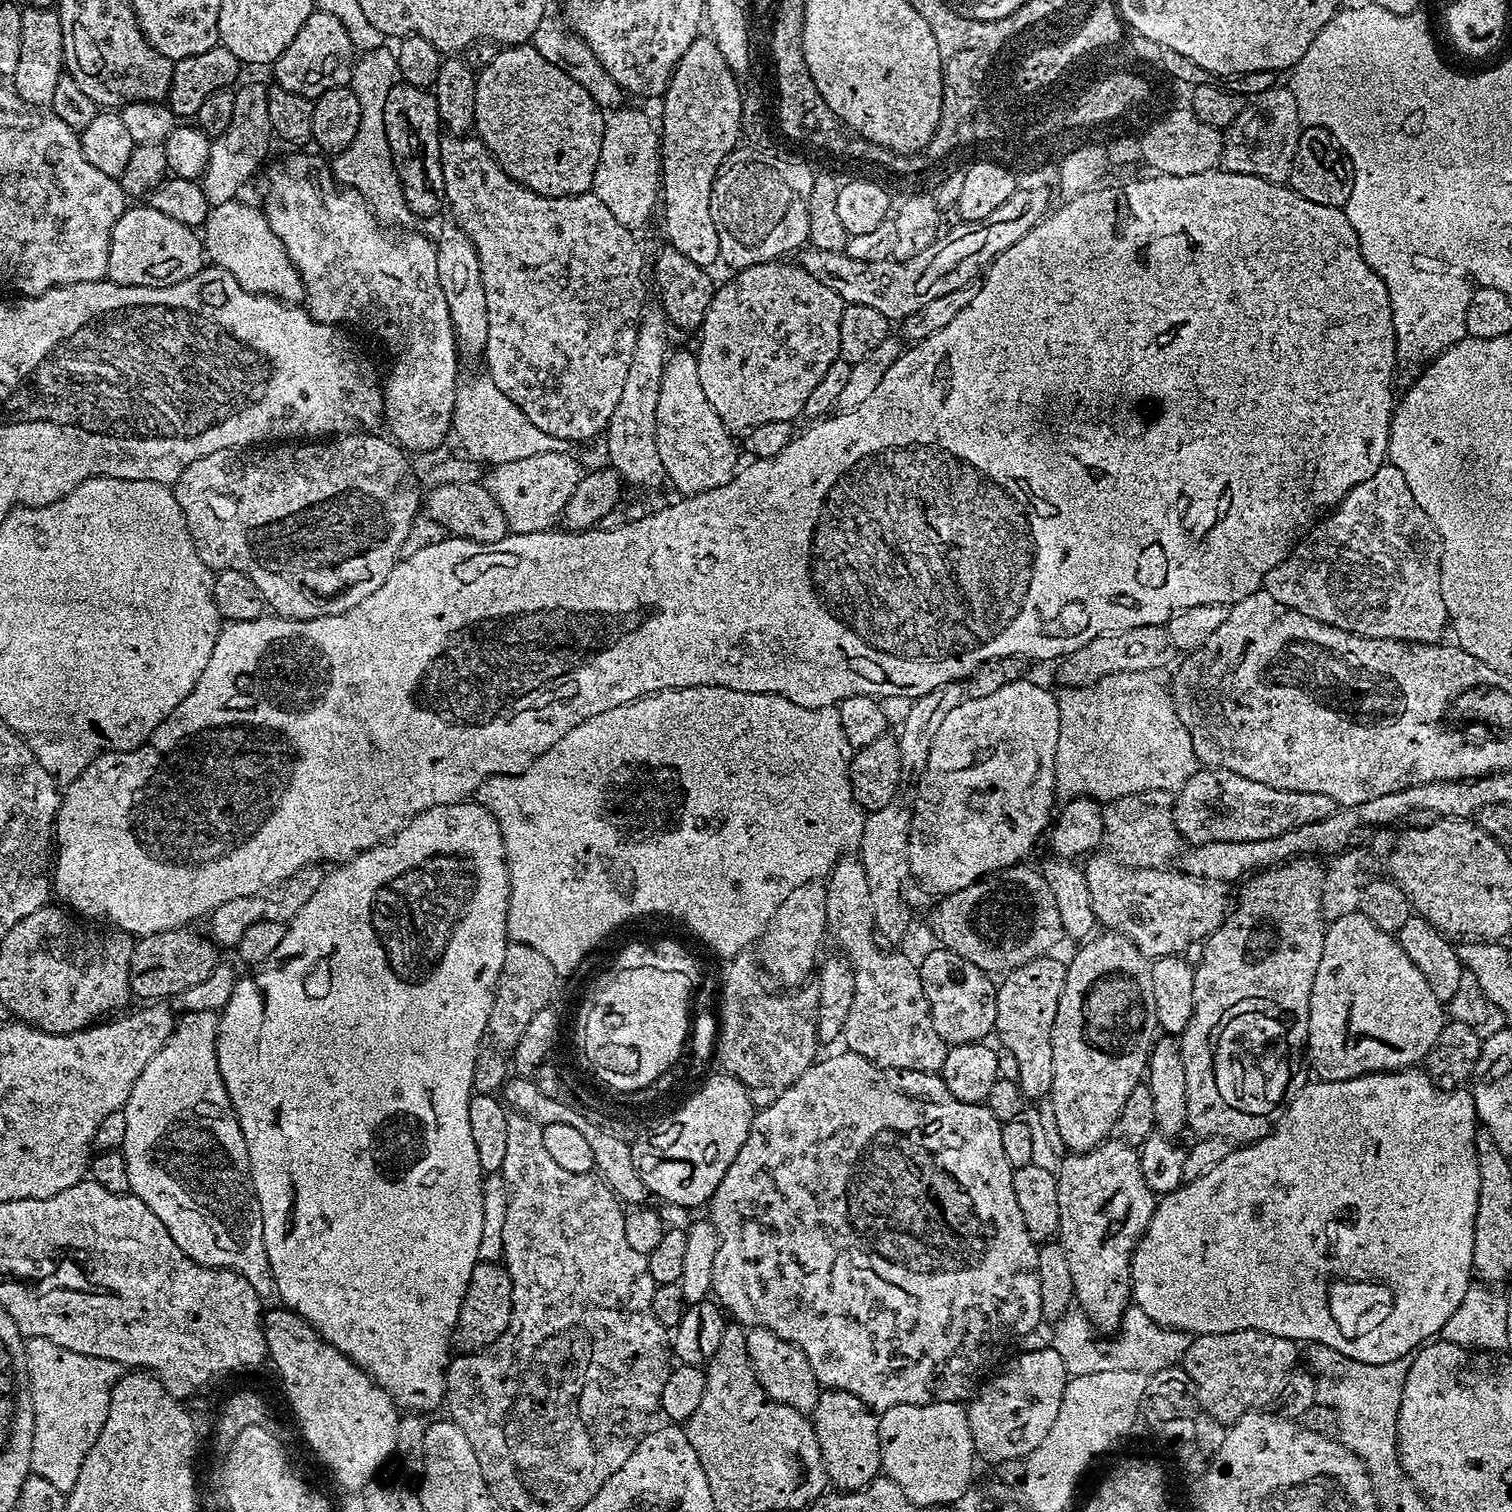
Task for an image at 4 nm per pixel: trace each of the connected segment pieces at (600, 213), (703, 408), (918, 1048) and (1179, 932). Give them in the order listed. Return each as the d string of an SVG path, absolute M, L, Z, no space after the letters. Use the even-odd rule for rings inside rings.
M472 134L445 135L440 141L440 165L442 166L442 182L444 183L444 199L447 211L452 211L451 219L459 224L460 229L474 244L474 250L480 259L482 270L482 286L486 286L486 314L488 329L486 330L486 350L483 363L488 363L486 374L538 426L538 430L546 430L546 434L554 434L554 438L562 438L569 442L588 440L605 431L610 414L614 414L614 406L618 406L618 398L622 398L622 385L626 382L626 374L630 371L630 358L634 358L634 342L636 327L640 321L640 311L644 309L644 278L640 274L640 248L636 245L633 229L622 226L610 209L598 198L595 192L583 192L577 196L543 196L526 186L522 186L498 162L483 142Z
M673 351L668 359L664 362L662 370L662 386L658 390L658 410L656 411L656 437L658 438L658 458L662 458L662 466L664 467L664 475L667 483L673 484L677 488L681 497L693 496L694 494L702 494L706 490L714 490L718 486L726 486L726 482L730 482L734 473L737 471L736 464L736 448L738 452L738 444L734 441L733 433L722 422L722 418L718 418L718 410L714 410L714 406L710 406L710 401L706 399L706 394L702 390L702 382L698 382L698 362L696 361L696 352L676 352Z
M848 854L837 860L826 877L826 922L827 935L841 948L837 949L848 959L854 974L854 998L850 1002L850 1015L846 1017L846 1026L842 1033L843 1047L874 1062L880 1068L940 1073L942 1062L946 1062L949 1045L945 1044L942 1038L938 1038L938 1030L934 1030L917 961L911 960L904 952L887 952L880 948L882 944L875 926L866 870L855 855Z
M1092 854L1083 861L1082 867L1086 886L1090 890L1090 898L1094 906L1094 914L1097 921L1105 929L1120 932L1142 954L1149 958L1158 956L1179 956L1184 954L1191 943L1207 941L1222 926L1222 922L1230 915L1230 909L1234 904L1234 896L1230 893L1229 885L1223 884L1221 880L1203 880L1187 876L1179 870L1162 868L1131 868L1120 863L1111 854Z

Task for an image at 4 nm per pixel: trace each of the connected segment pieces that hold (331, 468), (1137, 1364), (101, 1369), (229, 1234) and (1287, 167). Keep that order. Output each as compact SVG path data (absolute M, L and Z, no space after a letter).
M357 430L351 434L340 434L323 442L276 442L271 446L249 446L246 448L223 448L214 450L214 454L206 454L206 458L198 458L198 462L190 462L176 483L171 485L178 506L182 506L182 514L186 518L186 526L190 530L190 538L194 542L194 550L198 550L198 558L206 562L213 573L222 570L238 570L262 590L265 601L274 607L275 615L287 616L289 620L313 620L323 616L342 614L362 598L370 598L382 582L394 570L397 560L401 559L400 547L406 542L406 534L410 534L410 526L416 521L422 508L421 481L418 472L412 469L407 460L405 449L393 442L387 435L373 434L368 430Z
M1135 1306L1125 1312L1124 1321L1114 1338L1102 1338L1101 1333L1079 1310L1070 1310L1062 1319L1055 1321L1053 1328L1056 1329L1052 1332L1050 1347L1058 1350L1058 1358L1062 1358L1062 1366L1066 1366L1069 1377L1112 1370L1132 1370L1149 1377L1163 1368L1177 1367L1194 1339L1190 1332L1156 1324L1141 1308Z
M40 1336L27 1337L24 1349L34 1398L32 1472L46 1478L54 1486L58 1486L58 1490L67 1494L72 1491L74 1482L78 1482L78 1470L82 1470L82 1462L86 1454L90 1454L98 1434L102 1434L106 1414L112 1405L112 1391L122 1375L122 1368L121 1365L110 1362L106 1358L74 1354L54 1342L43 1340Z
M184 1012L177 1019L176 1028L162 1046L162 1050L158 1050L158 1054L154 1054L154 1058L150 1058L150 1062L146 1062L146 1070L142 1070L142 1074L138 1074L138 1082L134 1082L134 1090L130 1090L130 1098L122 1109L126 1118L126 1138L122 1151L126 1158L128 1187L131 1195L146 1202L146 1206L150 1206L150 1210L154 1210L154 1214L158 1214L162 1226L166 1226L166 1230L170 1230L170 1238L174 1238L174 1242L178 1242L180 1249L195 1264L201 1264L207 1268L229 1268L231 1272L237 1272L239 1276L246 1278L246 1282L250 1282L250 1286L254 1286L254 1290L260 1297L268 1298L268 1295L271 1297L275 1293L276 1283L270 1266L270 1258L266 1254L262 1214L258 1206L256 1191L252 1185L252 1175L246 1154L246 1138L242 1138L242 1126L238 1126L238 1118L234 1106L230 1102L230 1094L226 1094L226 1086L222 1082L222 1074L218 1070L216 1039L218 1038L219 1021L220 1017L215 1012Z
M1277 86L1253 97L1228 128L1223 129L1224 155L1222 168L1226 172L1237 172L1257 176L1271 184L1284 184L1294 166L1294 154L1302 125L1298 114L1298 102L1289 87Z

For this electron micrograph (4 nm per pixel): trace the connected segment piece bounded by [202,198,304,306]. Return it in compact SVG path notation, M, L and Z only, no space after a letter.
M237 198L230 202L222 202L209 207L208 217L202 225L202 240L206 245L206 256L213 265L222 266L247 292L255 292L262 296L275 296L289 306L296 306L303 301L304 283L296 268L282 246L282 240L274 230L270 230L270 222L264 217L263 211L252 204L243 204L243 199Z

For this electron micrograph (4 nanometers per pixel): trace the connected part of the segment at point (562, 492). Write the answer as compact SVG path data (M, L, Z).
M571 451L534 454L516 462L495 464L487 471L489 473L482 478L483 486L502 506L513 535L547 532L555 525L552 524L555 520L557 523L563 517L566 502L570 494L574 494L574 486L578 486L582 475L582 467L572 455Z

